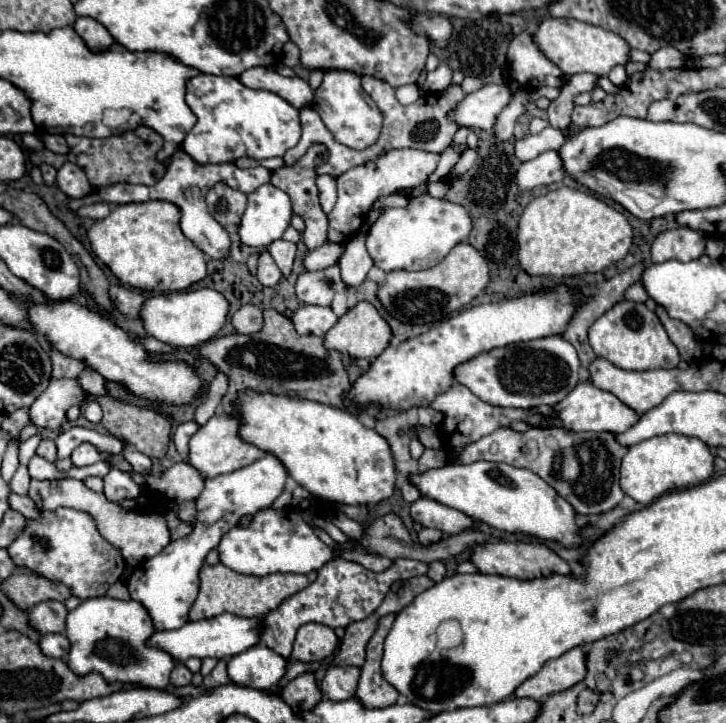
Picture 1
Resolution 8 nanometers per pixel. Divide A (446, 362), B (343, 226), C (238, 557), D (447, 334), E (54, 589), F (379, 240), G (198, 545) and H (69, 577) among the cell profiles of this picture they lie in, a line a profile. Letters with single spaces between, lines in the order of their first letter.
A D
B
C
E
F
G
H

